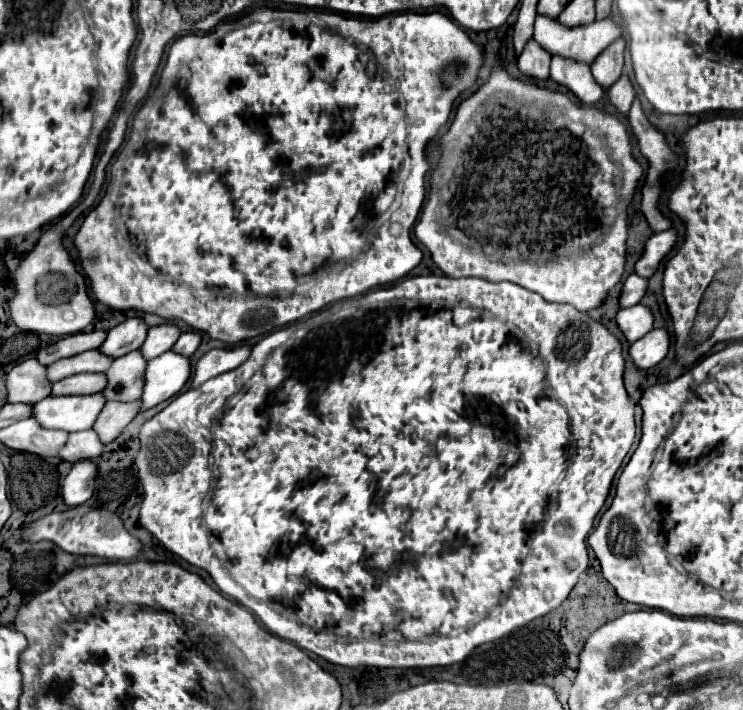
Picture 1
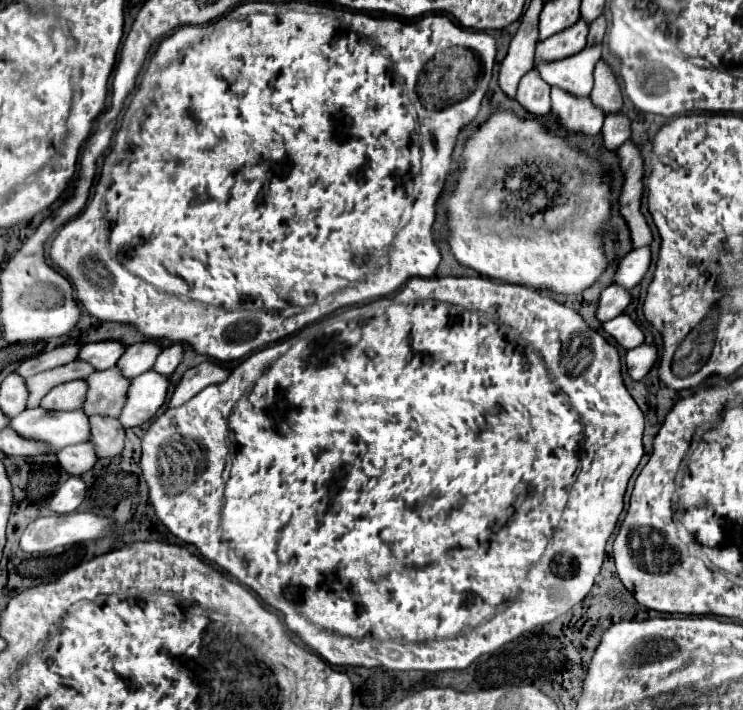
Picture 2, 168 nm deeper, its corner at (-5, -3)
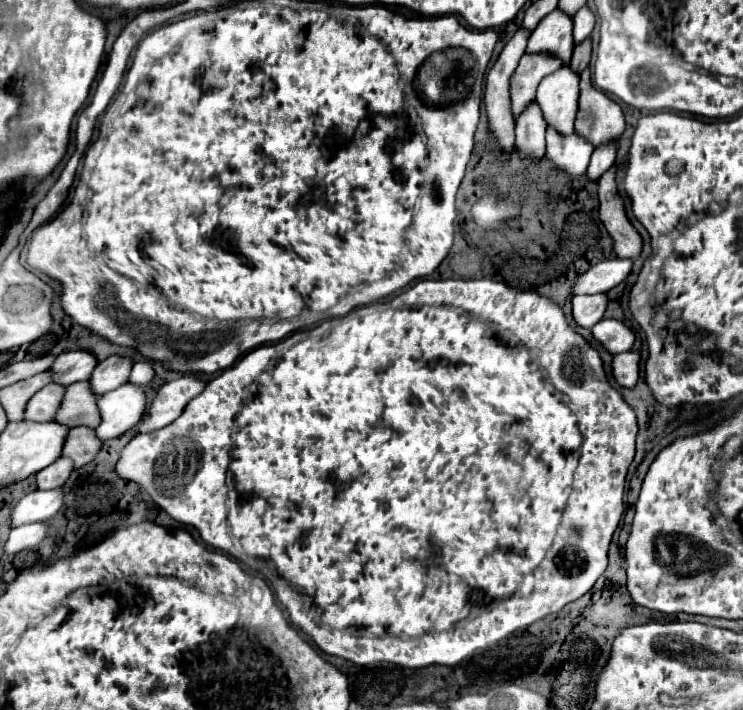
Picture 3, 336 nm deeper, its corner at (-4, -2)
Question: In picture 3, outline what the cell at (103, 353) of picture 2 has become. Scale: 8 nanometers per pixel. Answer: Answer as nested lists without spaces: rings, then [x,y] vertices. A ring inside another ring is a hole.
[[[73,350],[73,352],[63,352],[55,358],[51,370],[55,374],[53,382],[69,386],[73,382],[79,380],[87,380],[91,378],[93,370],[97,368],[99,360],[95,360],[93,354],[89,354],[87,350]]]

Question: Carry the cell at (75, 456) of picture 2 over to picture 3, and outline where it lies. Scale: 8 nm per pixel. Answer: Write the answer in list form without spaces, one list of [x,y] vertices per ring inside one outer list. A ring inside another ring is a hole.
[[[59,458],[55,460],[51,466],[43,468],[37,472],[37,488],[39,490],[53,490],[59,488],[67,482],[67,478],[71,476],[71,472],[75,470],[73,460],[71,458]]]

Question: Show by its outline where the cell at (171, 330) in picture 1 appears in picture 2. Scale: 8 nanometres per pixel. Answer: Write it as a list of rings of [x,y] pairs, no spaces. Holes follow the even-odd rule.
[[[150,341],[130,345],[124,351],[124,355],[118,359],[116,367],[120,369],[120,373],[126,379],[134,379],[134,377],[142,375],[144,371],[148,371],[154,365],[158,353],[160,353],[160,347],[156,343],[150,343]]]

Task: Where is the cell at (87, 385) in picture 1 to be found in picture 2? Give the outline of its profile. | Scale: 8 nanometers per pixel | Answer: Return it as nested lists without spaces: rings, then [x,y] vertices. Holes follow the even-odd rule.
[[[68,381],[62,385],[56,385],[42,401],[40,407],[46,411],[74,411],[80,409],[86,397],[86,381]]]

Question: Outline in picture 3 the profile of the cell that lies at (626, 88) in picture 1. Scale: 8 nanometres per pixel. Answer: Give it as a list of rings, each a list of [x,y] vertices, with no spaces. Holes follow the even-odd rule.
[[[615,140],[605,142],[603,146],[595,148],[595,152],[591,156],[591,162],[589,162],[589,168],[587,168],[589,178],[597,180],[607,168],[611,168],[613,162],[615,162],[615,154],[617,154],[617,142]]]

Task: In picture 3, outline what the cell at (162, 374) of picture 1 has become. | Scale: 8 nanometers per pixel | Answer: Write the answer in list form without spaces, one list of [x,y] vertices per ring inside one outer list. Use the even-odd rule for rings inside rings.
[[[131,382],[99,396],[99,410],[103,420],[95,428],[97,436],[101,440],[109,440],[133,430],[145,418],[145,408],[145,388]]]

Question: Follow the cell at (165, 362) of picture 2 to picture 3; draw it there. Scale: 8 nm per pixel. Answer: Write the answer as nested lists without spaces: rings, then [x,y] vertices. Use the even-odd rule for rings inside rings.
[[[143,360],[143,362],[137,362],[137,364],[133,366],[133,372],[131,372],[129,382],[149,384],[153,378],[155,378],[155,368],[153,368],[153,364],[147,362],[147,360]]]

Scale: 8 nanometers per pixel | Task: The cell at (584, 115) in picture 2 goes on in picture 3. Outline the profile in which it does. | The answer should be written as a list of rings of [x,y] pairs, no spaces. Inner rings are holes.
[[[553,126],[547,128],[547,158],[555,162],[557,168],[567,170],[571,176],[581,176],[593,152],[591,140],[573,132],[569,136],[559,134]]]

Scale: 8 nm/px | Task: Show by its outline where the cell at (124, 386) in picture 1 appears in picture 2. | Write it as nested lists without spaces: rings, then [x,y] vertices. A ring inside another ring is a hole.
[[[118,367],[106,369],[106,371],[94,371],[88,379],[88,395],[82,405],[84,413],[90,415],[106,415],[106,417],[118,417],[120,409],[126,401],[126,391],[130,381],[124,379],[118,371]]]

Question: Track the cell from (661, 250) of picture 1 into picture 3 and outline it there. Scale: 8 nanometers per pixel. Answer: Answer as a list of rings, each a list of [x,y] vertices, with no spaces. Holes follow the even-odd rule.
[[[615,258],[615,260],[605,260],[595,264],[589,272],[581,274],[573,294],[599,294],[599,292],[609,292],[617,284],[621,284],[633,268],[631,258]]]

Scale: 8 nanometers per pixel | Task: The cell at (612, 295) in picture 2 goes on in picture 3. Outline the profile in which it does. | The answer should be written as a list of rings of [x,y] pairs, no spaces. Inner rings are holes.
[[[591,294],[591,296],[573,296],[573,318],[583,328],[593,328],[605,314],[607,296]]]

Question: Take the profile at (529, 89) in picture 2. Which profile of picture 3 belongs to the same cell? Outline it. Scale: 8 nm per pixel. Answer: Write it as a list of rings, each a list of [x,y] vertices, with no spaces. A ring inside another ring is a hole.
[[[537,100],[529,102],[523,114],[519,114],[517,118],[515,144],[523,154],[527,154],[531,162],[537,162],[545,154],[545,128],[547,122],[543,120],[541,106],[537,106]]]

